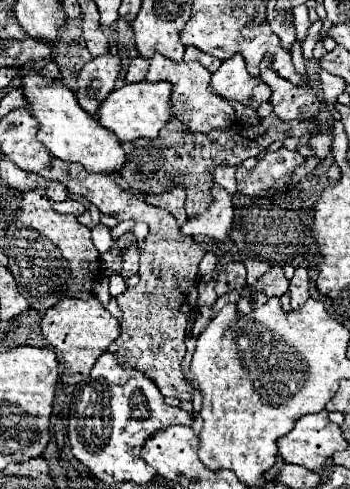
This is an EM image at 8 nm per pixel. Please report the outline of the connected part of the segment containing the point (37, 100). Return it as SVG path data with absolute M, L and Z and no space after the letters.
M30 69L30 73L22 81L22 91L30 103L30 111L40 121L38 139L48 147L54 157L68 163L80 163L88 173L118 175L124 169L126 155L118 137L112 131L100 127L100 123L78 105L74 93L68 87L58 81L46 81L34 69Z

